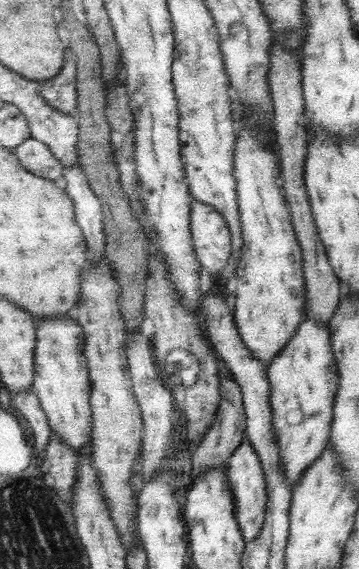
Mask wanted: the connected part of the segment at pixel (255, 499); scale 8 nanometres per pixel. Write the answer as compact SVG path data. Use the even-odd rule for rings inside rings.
M245 438L241 446L237 448L226 469L233 488L237 519L241 525L242 534L245 536L245 542L258 540L257 536L261 534L262 527L265 526L266 511L269 506L269 483L266 480L261 457L258 456L257 449L248 438Z

